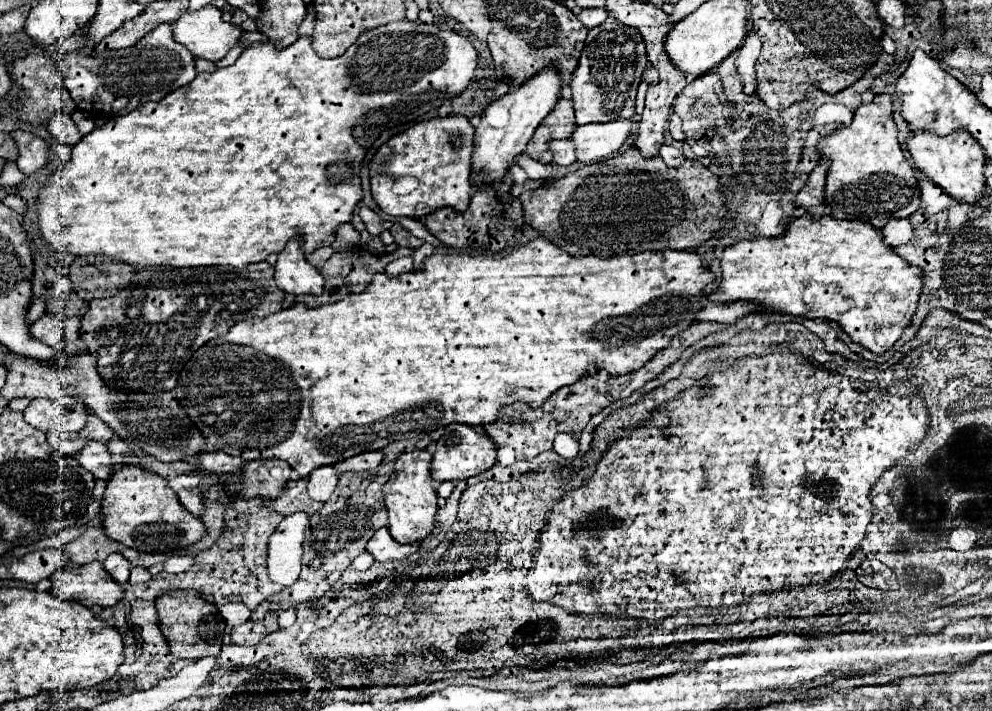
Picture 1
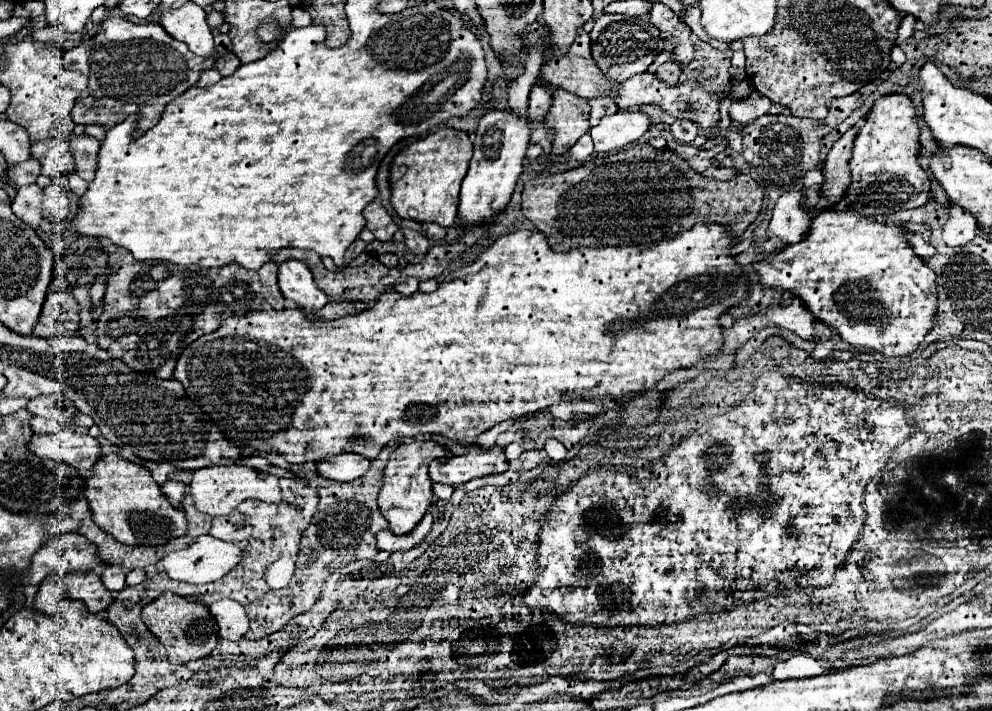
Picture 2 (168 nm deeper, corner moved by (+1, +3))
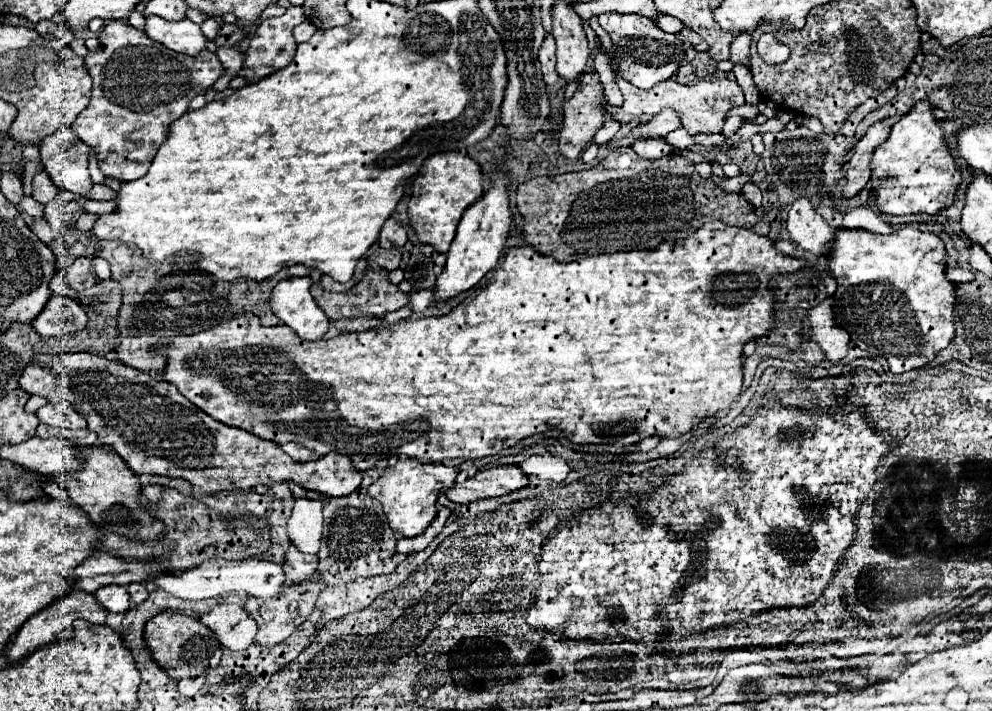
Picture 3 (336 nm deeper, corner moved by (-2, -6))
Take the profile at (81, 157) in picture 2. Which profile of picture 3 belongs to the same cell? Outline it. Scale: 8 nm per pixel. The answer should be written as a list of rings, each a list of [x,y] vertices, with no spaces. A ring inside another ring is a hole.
[[[96,184],[92,190],[90,190],[90,194],[88,194],[88,198],[90,200],[114,200],[114,190],[112,188],[108,188],[108,186],[104,186],[104,184]]]

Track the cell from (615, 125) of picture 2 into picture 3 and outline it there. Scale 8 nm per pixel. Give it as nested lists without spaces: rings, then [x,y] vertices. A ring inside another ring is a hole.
[[[666,108],[666,110],[662,110],[660,114],[656,114],[650,122],[638,124],[638,126],[634,128],[634,132],[636,132],[636,134],[646,134],[646,136],[652,136],[652,138],[662,138],[664,134],[668,134],[668,132],[680,128],[680,126],[682,126],[682,124],[680,124],[680,114],[678,114],[676,110]]]

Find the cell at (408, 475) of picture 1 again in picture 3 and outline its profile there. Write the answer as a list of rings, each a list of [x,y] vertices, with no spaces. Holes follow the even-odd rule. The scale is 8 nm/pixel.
[[[400,458],[392,468],[386,468],[378,482],[368,488],[368,494],[384,506],[384,514],[390,522],[390,528],[402,536],[422,534],[436,516],[436,500],[440,492],[446,492],[454,486],[456,466],[446,464],[422,464],[414,458]],[[386,490],[386,492],[384,492]],[[398,504],[398,506],[396,506]]]

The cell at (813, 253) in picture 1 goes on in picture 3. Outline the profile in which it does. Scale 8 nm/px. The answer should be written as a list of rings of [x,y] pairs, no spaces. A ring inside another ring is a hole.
[[[902,228],[898,232],[892,232],[888,236],[884,234],[874,234],[874,232],[866,232],[866,230],[836,230],[836,238],[834,238],[834,250],[828,258],[828,266],[832,270],[832,276],[838,282],[838,290],[834,294],[834,310],[836,310],[836,320],[838,324],[850,334],[852,342],[860,348],[860,350],[868,350],[874,356],[886,356],[890,368],[894,370],[894,374],[902,374],[908,370],[916,370],[922,368],[926,364],[930,364],[934,360],[934,356],[944,350],[950,340],[954,338],[954,306],[956,306],[956,294],[954,294],[954,284],[946,278],[946,262],[948,262],[948,254],[944,248],[944,242],[932,234],[932,232],[920,232],[916,228]]]

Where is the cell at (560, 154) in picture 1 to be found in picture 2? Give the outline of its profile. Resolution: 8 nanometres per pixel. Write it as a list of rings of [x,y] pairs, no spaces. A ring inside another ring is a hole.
[[[585,133],[585,135],[569,149],[569,157],[575,159],[575,161],[579,161],[579,163],[587,161],[587,157],[589,157],[591,153],[593,153],[593,141],[591,141],[591,135],[589,135],[589,133]]]

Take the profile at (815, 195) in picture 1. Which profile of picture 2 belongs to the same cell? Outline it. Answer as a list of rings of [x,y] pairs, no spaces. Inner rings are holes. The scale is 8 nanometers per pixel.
[[[857,127],[849,129],[841,139],[837,139],[823,163],[823,185],[821,185],[821,195],[827,199],[829,205],[835,205],[841,201],[847,183],[851,181],[849,175],[849,157],[851,157],[851,147],[853,147],[853,139],[857,135]]]

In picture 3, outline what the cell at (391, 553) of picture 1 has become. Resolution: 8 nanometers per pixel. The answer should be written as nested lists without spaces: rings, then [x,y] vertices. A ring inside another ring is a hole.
[[[440,508],[438,510],[438,514],[436,514],[436,518],[434,518],[434,522],[422,532],[422,534],[418,534],[418,538],[400,538],[398,540],[398,552],[402,552],[402,554],[410,554],[410,552],[420,552],[420,550],[424,550],[440,532],[442,532],[442,528],[444,528],[444,524],[446,524],[446,520],[450,518],[450,510],[448,508]]]

